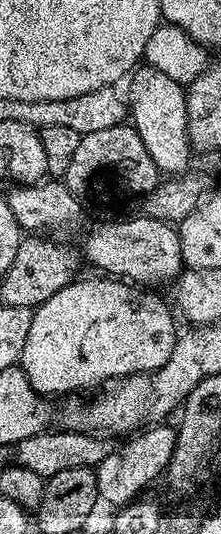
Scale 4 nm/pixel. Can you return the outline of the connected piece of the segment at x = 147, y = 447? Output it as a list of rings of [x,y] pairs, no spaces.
[[[156,425],[132,434],[126,441],[120,442],[123,443],[120,447],[118,444],[112,449],[109,457],[105,457],[105,461],[101,461],[99,466],[94,468],[99,497],[104,504],[106,502],[112,503],[112,508],[118,509],[132,502],[136,497],[142,496],[146,492],[143,490],[158,475],[160,478],[166,472],[175,448],[176,433],[174,426],[167,426]]]

